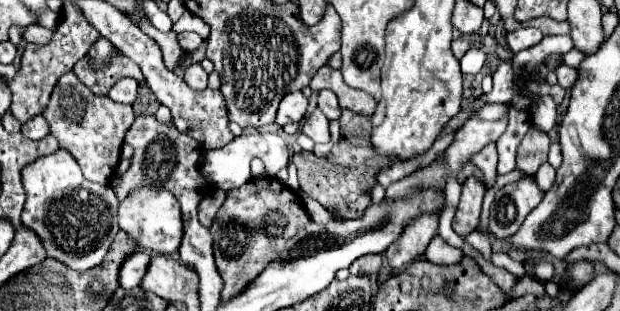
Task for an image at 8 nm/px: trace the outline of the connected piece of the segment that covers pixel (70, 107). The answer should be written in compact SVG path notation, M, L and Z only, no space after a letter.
M66 73L56 83L52 99L42 115L50 125L50 133L56 135L60 147L68 149L74 155L74 159L82 167L84 177L88 181L108 185L120 161L120 147L124 133L134 121L132 105L112 103L112 99L108 97L94 95L84 83L78 81L74 73Z

